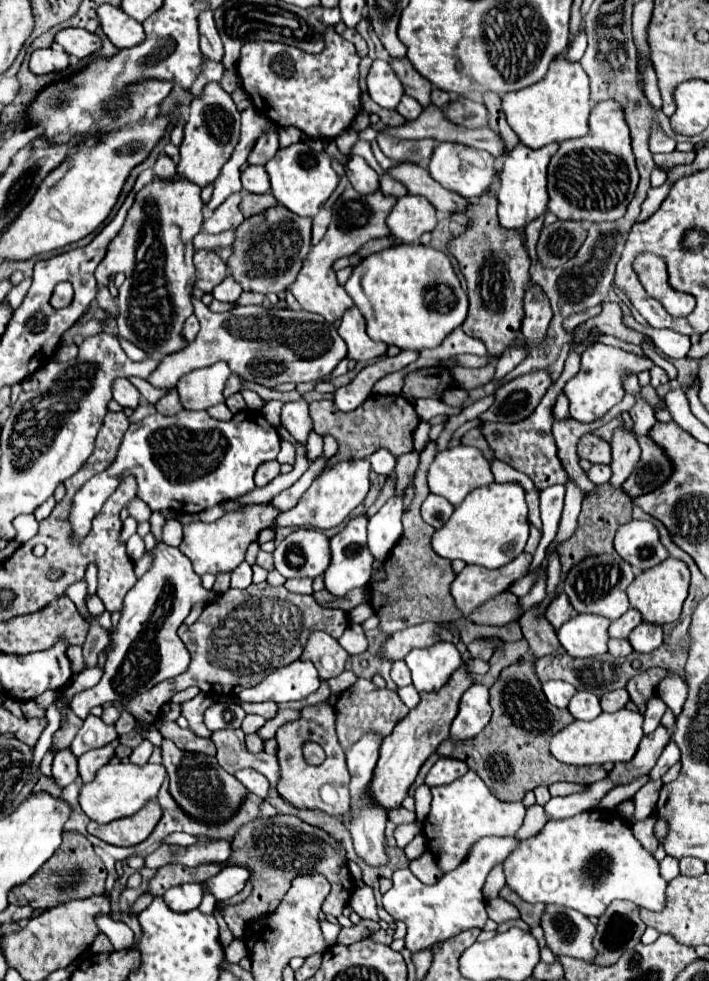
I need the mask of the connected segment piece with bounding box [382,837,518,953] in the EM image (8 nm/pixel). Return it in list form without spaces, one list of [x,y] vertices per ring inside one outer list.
[[[484,837],[482,841],[478,841],[478,845],[474,845],[470,857],[466,857],[466,861],[458,865],[458,869],[446,873],[434,885],[420,883],[408,869],[396,871],[392,875],[392,889],[382,895],[382,905],[394,919],[406,923],[406,949],[410,953],[416,953],[418,949],[426,949],[430,943],[444,941],[446,937],[452,937],[462,929],[482,929],[488,919],[486,901],[482,895],[484,879],[496,863],[502,863],[512,853],[512,849],[516,849],[516,845],[518,839],[514,837]]]

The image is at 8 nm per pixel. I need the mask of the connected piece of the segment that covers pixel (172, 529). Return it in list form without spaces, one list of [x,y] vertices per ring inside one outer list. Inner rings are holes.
[[[166,521],[162,541],[164,541],[166,545],[180,547],[180,543],[182,543],[182,525],[180,525],[178,521]]]

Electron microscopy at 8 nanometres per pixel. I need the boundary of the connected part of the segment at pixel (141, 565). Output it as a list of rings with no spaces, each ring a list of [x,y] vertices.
[[[146,551],[146,553],[144,553],[144,557],[142,557],[140,561],[136,561],[136,567],[134,567],[136,577],[142,577],[142,575],[152,567],[152,559],[154,559],[154,553]]]

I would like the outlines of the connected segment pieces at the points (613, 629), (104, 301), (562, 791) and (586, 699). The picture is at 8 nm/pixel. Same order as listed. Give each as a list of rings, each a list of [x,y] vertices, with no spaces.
[[[628,609],[626,615],[622,615],[620,619],[612,621],[610,625],[610,637],[618,637],[618,639],[626,639],[630,635],[630,631],[642,623],[642,615],[636,609]]]
[[[98,289],[98,305],[106,311],[106,313],[110,313],[112,317],[118,313],[118,307],[116,307],[116,301],[114,301],[114,297],[110,295],[110,291],[108,289]]]
[[[554,783],[554,785],[550,785],[548,789],[550,789],[550,793],[552,793],[554,797],[558,797],[558,795],[570,795],[570,793],[582,791],[582,789],[586,789],[586,787],[584,787],[584,785],[574,785],[574,783]]]
[[[578,691],[572,699],[570,699],[570,705],[568,705],[568,711],[574,715],[574,719],[594,719],[602,713],[600,709],[600,703],[598,703],[598,697],[590,691]]]

